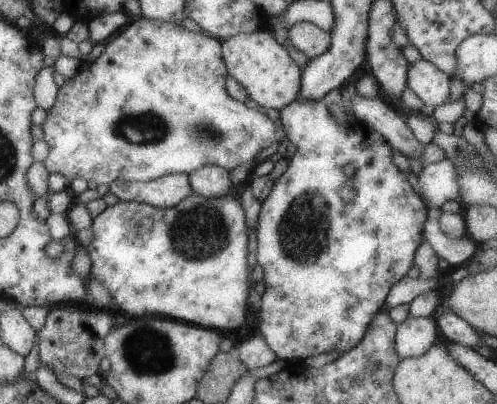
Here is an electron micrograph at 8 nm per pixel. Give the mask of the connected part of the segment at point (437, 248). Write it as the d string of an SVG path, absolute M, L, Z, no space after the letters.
M423 198L421 200L427 209L426 219L423 223L423 241L433 248L433 252L439 258L443 258L451 266L459 266L463 262L469 262L473 255L481 250L480 245L471 240L468 235L463 238L445 236L439 228L440 208L429 206L427 200L423 200Z

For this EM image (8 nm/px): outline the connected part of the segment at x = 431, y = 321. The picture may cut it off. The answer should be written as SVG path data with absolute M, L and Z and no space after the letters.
M407 316L403 322L397 324L394 336L394 349L397 356L403 360L423 356L429 347L437 340L435 318L413 318Z

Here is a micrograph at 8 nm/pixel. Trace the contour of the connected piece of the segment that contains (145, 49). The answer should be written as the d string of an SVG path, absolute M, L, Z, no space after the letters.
M141 17L128 26L124 26L117 34L114 34L103 45L101 54L92 60L87 68L78 70L72 77L68 78L58 87L55 104L45 110L46 116L41 124L43 131L42 140L47 144L48 154L42 161L48 174L59 174L69 184L75 178L83 178L91 186L98 184L109 184L114 180L123 182L147 182L155 180L167 174L191 174L199 170L201 166L218 166L227 172L235 169L239 164L253 165L257 161L257 154L263 148L267 148L275 142L283 148L286 143L285 131L282 126L275 126L267 115L250 109L245 104L233 100L225 88L227 70L222 58L221 41L207 33L189 32L181 28L179 24L148 19Z

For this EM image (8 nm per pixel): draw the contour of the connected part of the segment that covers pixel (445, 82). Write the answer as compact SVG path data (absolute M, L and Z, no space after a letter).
M421 58L408 64L406 76L406 87L410 88L424 105L436 107L449 100L451 78L427 59Z

